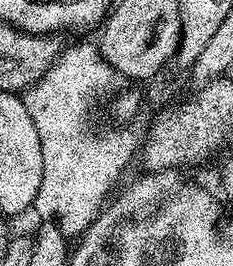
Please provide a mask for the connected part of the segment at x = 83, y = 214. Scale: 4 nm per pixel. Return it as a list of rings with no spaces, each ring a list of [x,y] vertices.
[[[91,43],[91,45],[75,45],[72,49],[67,48],[60,54],[60,57],[55,60],[53,67],[49,67],[49,71],[45,71],[45,75],[32,85],[30,89],[22,94],[25,107],[29,111],[29,119],[33,119],[33,127],[37,127],[37,139],[41,139],[41,159],[43,160],[43,170],[41,171],[41,187],[39,188],[40,195],[35,200],[33,206],[34,212],[39,212],[38,220],[40,222],[55,222],[60,231],[66,235],[82,234],[83,230],[88,229],[99,216],[101,216],[105,202],[103,200],[107,197],[107,192],[115,185],[115,180],[123,173],[123,168],[131,161],[131,156],[136,156],[137,153],[137,137],[135,141],[135,133],[131,129],[109,129],[106,133],[99,135],[95,131],[95,127],[91,124],[91,112],[95,109],[95,104],[114,87],[115,81],[117,82],[117,74],[115,70],[109,67],[109,63],[105,63],[105,59],[99,53],[98,44]]]

